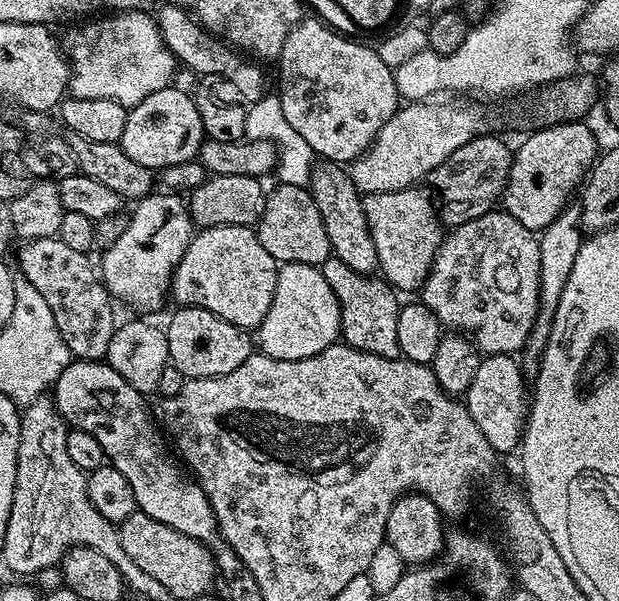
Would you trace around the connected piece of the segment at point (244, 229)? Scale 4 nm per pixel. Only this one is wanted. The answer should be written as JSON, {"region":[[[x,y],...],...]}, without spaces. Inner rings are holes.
{"region":[[[222,225],[221,227],[199,229],[192,236],[181,263],[177,263],[175,273],[171,277],[169,297],[172,302],[176,301],[174,303],[176,306],[213,311],[213,315],[217,315],[237,327],[255,331],[265,319],[265,315],[269,311],[269,303],[273,303],[273,291],[277,287],[278,274],[279,265],[273,259],[273,255],[269,255],[269,251],[265,251],[265,247],[261,247],[259,234],[252,226]]]}

